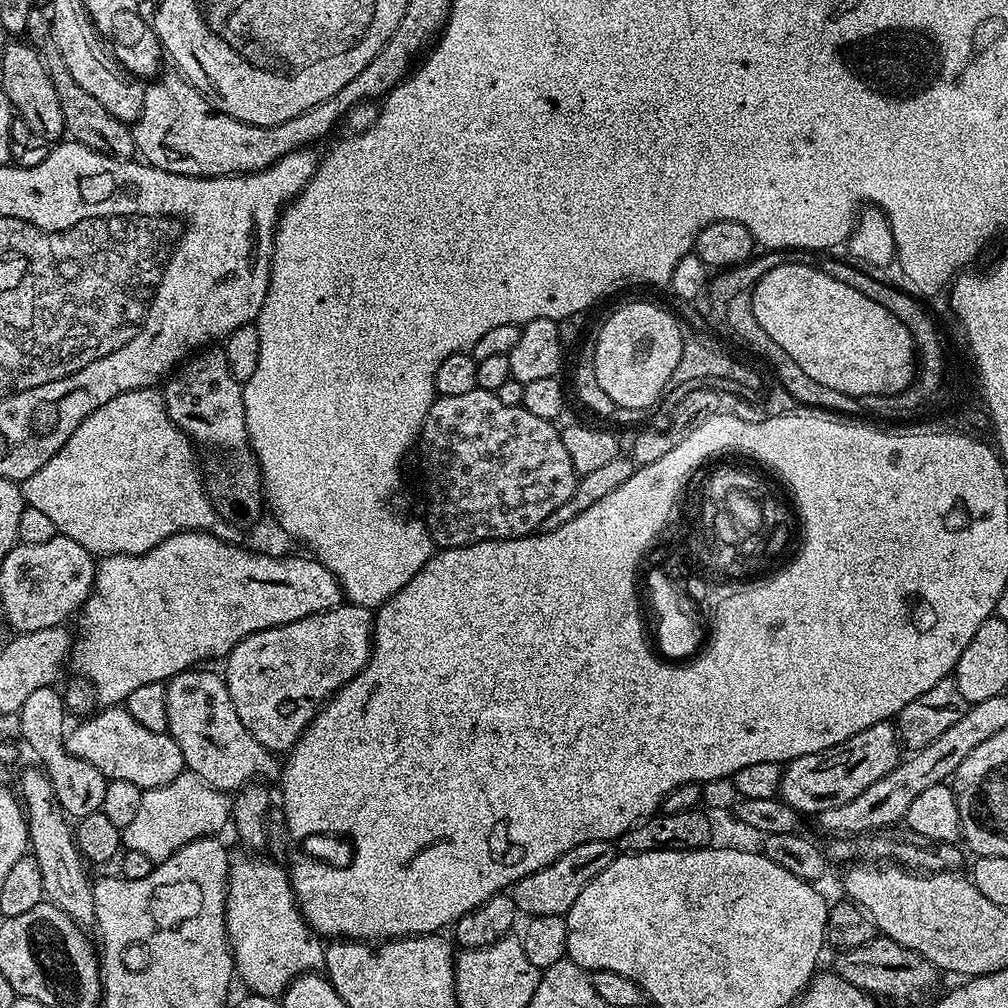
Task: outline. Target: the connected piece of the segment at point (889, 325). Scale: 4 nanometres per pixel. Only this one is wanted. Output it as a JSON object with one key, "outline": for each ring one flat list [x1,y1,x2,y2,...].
{"outline":[[774,264,769,273,757,281,751,289,754,318,766,334,778,343,803,372,810,374,815,382,822,382,830,390,838,390,843,396,893,396,905,392,918,371,918,353,910,330,886,310,874,298,866,298,862,290,830,278,819,266,813,264]]}

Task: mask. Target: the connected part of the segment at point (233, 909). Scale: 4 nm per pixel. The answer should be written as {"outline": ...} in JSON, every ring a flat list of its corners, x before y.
{"outline":[[240,850,228,861,228,893,224,917,228,931,228,944,232,947,232,962,235,975,245,984,249,993,258,996,283,997,284,991,299,976,320,974,324,970,325,941,308,927,300,908,296,905,296,895,292,893,292,878,287,867,263,860,263,855]]}

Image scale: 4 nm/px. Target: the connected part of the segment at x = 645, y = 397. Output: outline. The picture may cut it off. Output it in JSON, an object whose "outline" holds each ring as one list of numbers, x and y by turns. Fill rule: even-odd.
{"outline":[[636,300,633,304,624,304,617,312,608,316,608,321,595,333,596,349,594,350,594,374,598,374,598,383,606,394,622,408,649,408,663,397,663,387,670,379,670,374,682,358,682,324,675,320,664,308,656,304,647,304,644,300]]}

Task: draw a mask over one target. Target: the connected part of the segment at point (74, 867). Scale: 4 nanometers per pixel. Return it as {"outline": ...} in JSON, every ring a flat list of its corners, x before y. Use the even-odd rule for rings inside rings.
{"outline":[[39,766,26,769,20,776,18,796,22,801,24,815,28,822,30,855,38,862,38,870,42,870,45,897,51,903,58,905,75,924,85,930,91,929,96,922,92,894,93,881,88,880,87,870,89,869,80,851,76,849,73,825,56,800,47,772]]}

